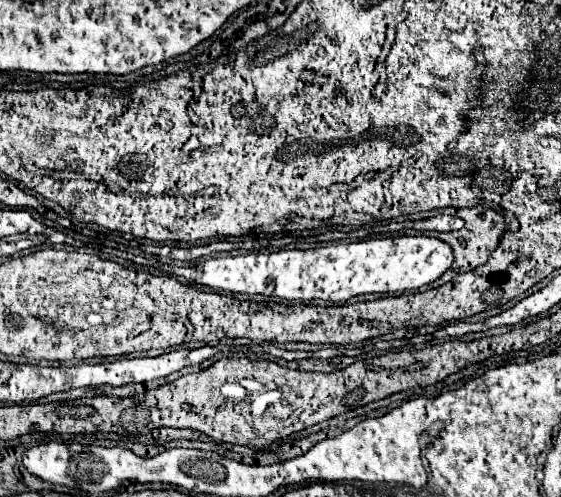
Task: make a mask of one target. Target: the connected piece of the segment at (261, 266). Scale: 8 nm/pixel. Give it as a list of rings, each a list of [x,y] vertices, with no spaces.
[[[401,235],[371,238],[346,244],[328,243],[314,250],[283,249],[275,253],[224,256],[200,262],[190,270],[190,280],[232,294],[264,294],[284,300],[346,302],[366,292],[406,292],[432,284],[452,266],[452,248],[430,236]]]

